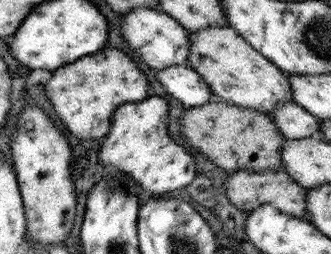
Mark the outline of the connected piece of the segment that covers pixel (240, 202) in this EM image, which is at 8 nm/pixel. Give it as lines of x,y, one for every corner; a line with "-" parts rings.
249,169
237,170
224,182
223,190
228,199
242,211
253,210
260,204
274,204
285,214
305,220
308,214
306,187
297,184
284,170
255,172

